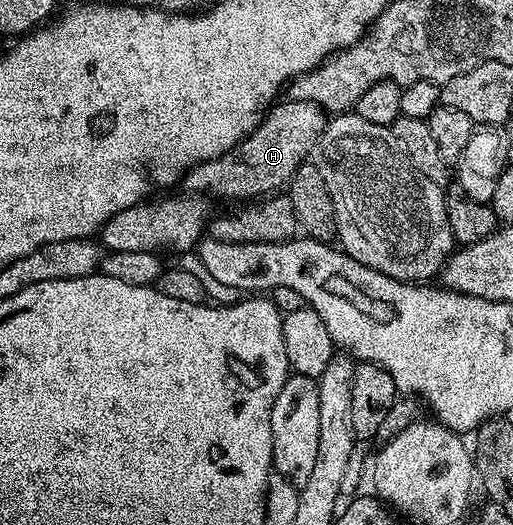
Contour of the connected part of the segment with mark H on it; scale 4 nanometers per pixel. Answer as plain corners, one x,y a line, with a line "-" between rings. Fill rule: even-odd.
283,99
271,107
256,130
250,132
232,151
224,153
220,158
200,162
195,168
189,168
184,177
185,191
190,194
215,192
218,196
242,200
285,189
298,167
307,163
324,134
327,123
328,113
319,104
307,100

